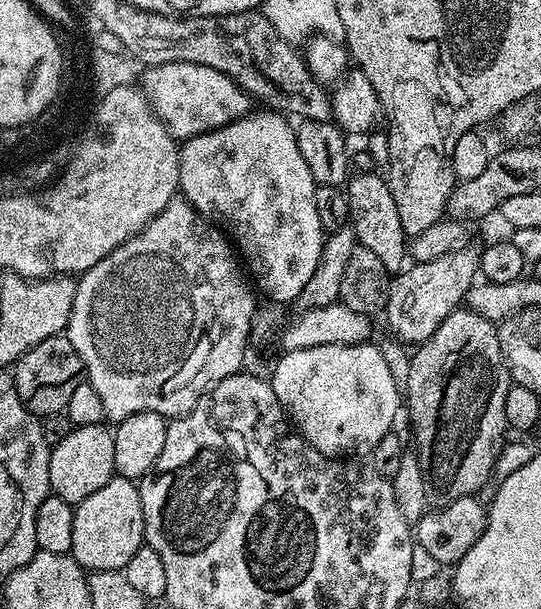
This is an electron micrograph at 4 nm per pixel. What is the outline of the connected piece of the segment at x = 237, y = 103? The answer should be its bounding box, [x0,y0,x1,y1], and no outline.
[142,62,254,140]

